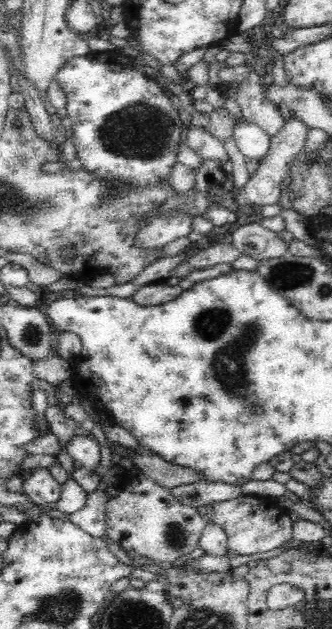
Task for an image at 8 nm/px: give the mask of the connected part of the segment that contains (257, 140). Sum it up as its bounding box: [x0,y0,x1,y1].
[232,117,271,160]

